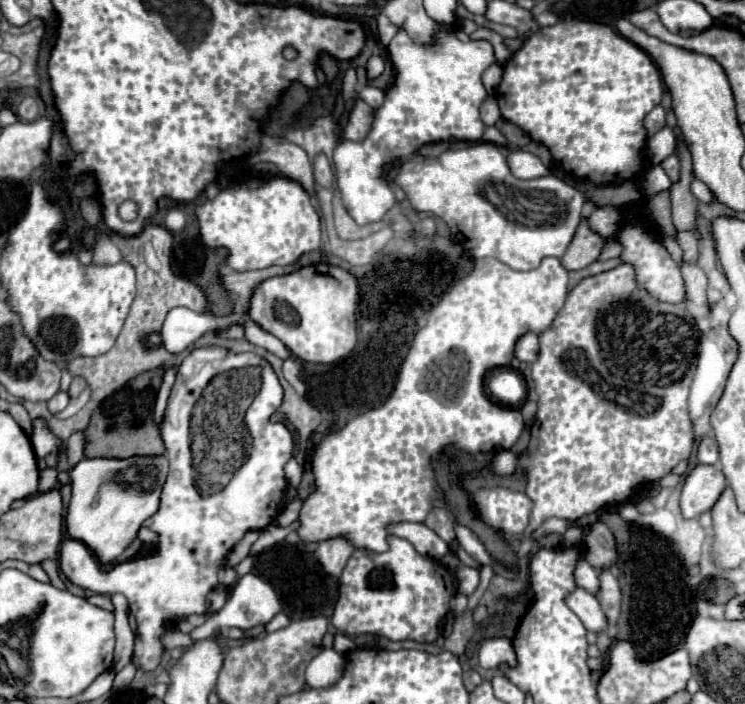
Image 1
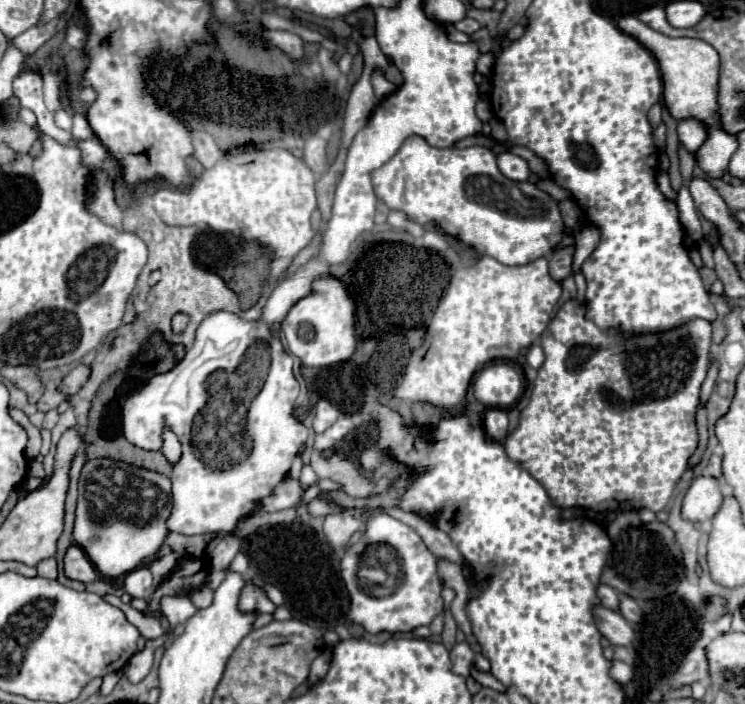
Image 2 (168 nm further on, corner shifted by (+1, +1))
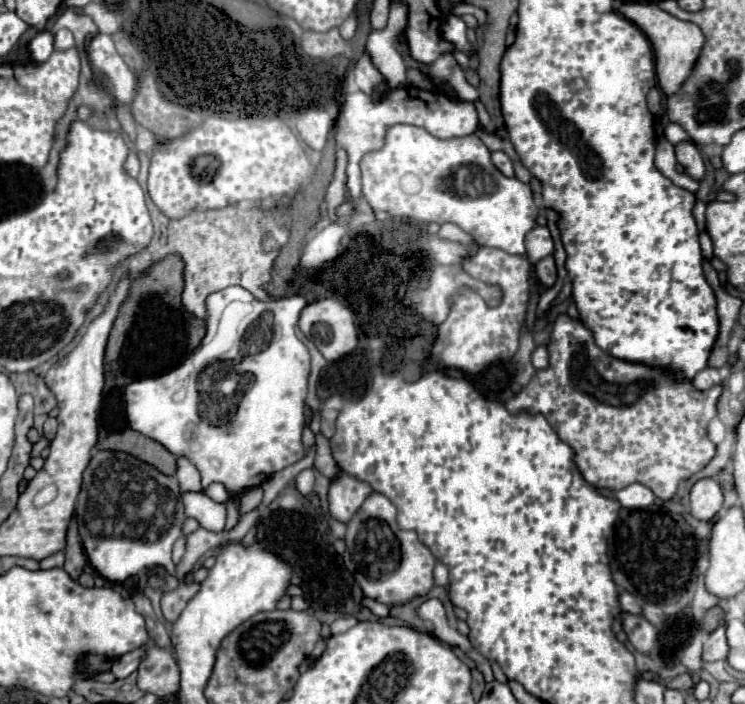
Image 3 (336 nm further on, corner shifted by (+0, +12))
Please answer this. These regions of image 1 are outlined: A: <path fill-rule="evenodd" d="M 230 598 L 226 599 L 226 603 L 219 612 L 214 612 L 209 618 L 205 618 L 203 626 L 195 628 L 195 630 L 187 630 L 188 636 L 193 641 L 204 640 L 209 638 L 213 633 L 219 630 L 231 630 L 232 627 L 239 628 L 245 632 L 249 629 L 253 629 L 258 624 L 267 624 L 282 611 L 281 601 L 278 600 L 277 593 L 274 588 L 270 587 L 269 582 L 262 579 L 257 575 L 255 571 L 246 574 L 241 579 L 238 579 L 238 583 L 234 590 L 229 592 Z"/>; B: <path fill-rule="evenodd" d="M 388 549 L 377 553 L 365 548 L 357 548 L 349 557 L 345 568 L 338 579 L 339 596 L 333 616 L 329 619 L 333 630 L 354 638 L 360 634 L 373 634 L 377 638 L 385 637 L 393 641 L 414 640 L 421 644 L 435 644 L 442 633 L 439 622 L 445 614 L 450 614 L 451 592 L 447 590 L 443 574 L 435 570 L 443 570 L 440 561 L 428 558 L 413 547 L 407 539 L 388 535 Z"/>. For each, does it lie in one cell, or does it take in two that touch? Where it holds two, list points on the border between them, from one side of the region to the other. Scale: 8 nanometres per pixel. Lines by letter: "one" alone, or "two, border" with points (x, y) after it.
A: one
B: one

